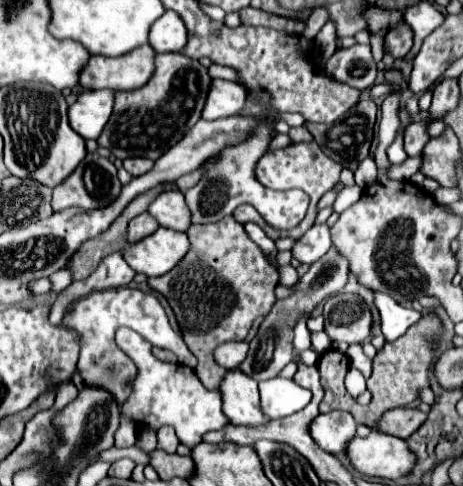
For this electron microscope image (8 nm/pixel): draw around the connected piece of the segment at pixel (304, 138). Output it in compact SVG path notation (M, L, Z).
M292 127L290 133L288 133L296 143L308 143L308 141L314 141L314 137L310 135L310 131L306 127Z

